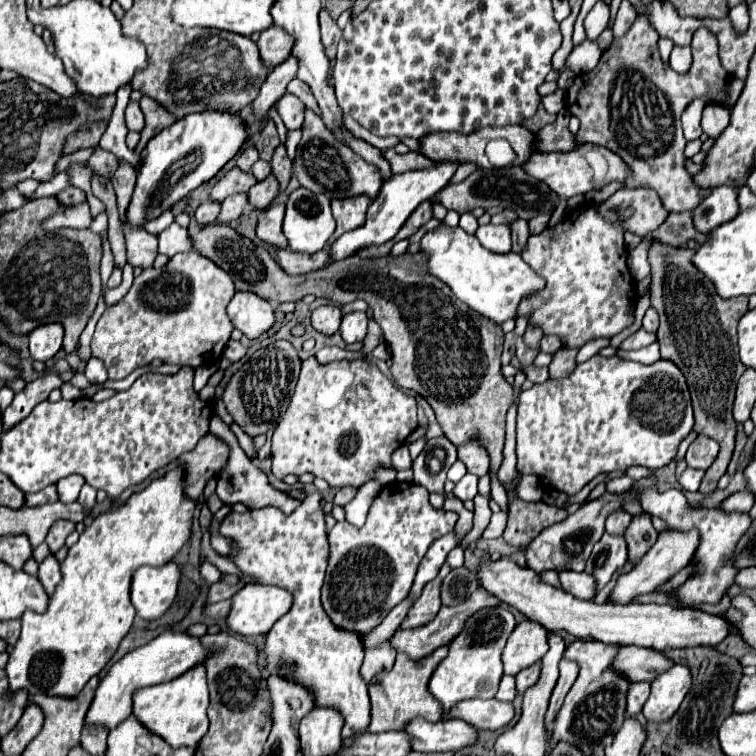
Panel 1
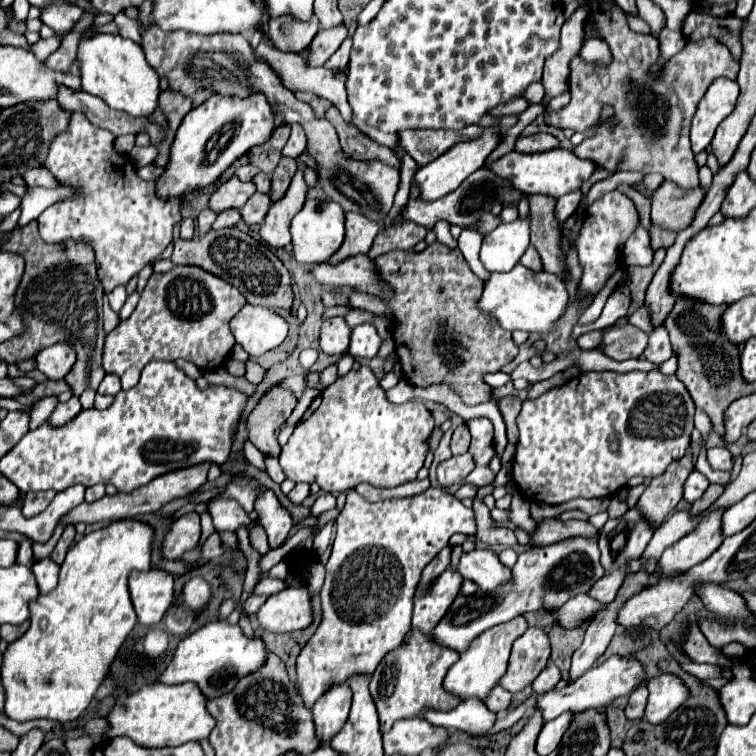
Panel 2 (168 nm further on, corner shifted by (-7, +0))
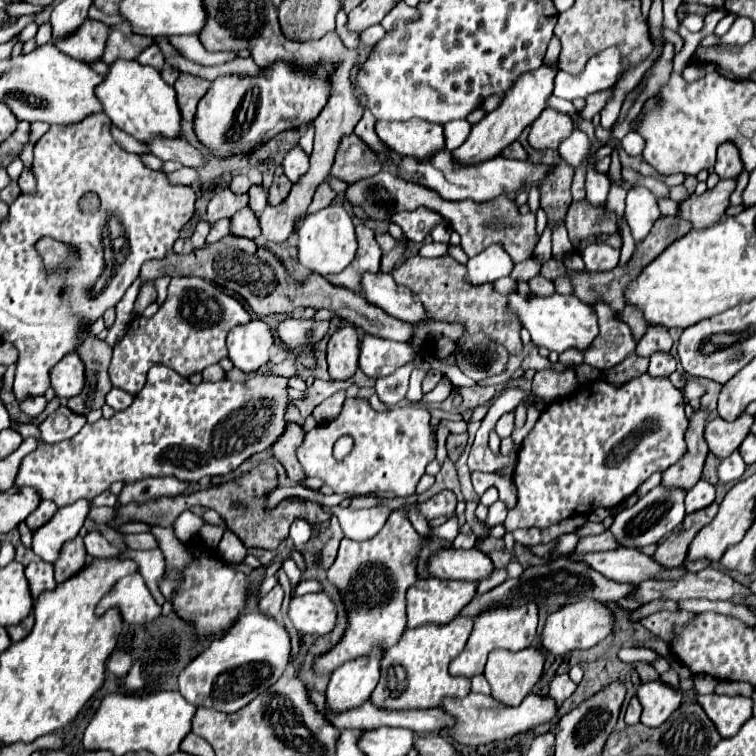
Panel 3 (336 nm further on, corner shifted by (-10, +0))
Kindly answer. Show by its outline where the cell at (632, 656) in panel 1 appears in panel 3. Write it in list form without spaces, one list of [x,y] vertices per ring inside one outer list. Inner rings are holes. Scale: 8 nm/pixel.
[[[470,692],[464,698],[442,700],[440,708],[454,718],[454,724],[444,728],[448,732],[448,736],[452,736],[456,742],[466,744],[466,746],[480,746],[480,744],[490,744],[496,740],[512,738],[512,736],[516,736],[528,728],[534,728],[542,722],[550,722],[558,712],[558,704],[552,698],[542,698],[536,694],[528,694],[520,706],[508,708],[508,706],[494,702],[490,696]]]

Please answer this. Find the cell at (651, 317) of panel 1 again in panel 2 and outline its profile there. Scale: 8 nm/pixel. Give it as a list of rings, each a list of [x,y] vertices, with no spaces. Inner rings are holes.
[[[659,324],[659,328],[653,328],[653,332],[649,334],[649,346],[645,350],[645,358],[653,364],[667,360],[673,354],[671,344],[669,344],[669,332],[663,324]]]

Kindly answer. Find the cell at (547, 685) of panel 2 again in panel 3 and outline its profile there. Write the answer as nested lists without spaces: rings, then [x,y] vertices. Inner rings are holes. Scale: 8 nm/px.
[[[560,674],[560,676],[556,676],[556,678],[552,680],[552,684],[550,684],[550,696],[552,696],[556,702],[562,704],[566,698],[570,698],[570,696],[574,694],[576,688],[578,688],[578,684],[572,682],[572,680],[568,678],[568,674]]]

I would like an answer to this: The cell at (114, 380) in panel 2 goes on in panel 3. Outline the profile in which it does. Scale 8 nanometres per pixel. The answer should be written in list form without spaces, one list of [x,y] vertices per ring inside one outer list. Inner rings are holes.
[[[112,388],[108,392],[108,396],[106,396],[106,404],[112,406],[116,412],[126,410],[132,404],[132,400],[134,400],[134,396],[128,394],[128,392],[124,392],[124,390],[120,390],[120,388]]]

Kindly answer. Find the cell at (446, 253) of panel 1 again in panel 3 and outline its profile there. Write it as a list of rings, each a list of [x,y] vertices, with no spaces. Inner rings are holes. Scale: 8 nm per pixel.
[[[510,294],[508,300],[510,310],[514,310],[520,316],[522,326],[530,332],[532,342],[536,346],[546,346],[548,350],[554,350],[558,354],[568,348],[586,352],[598,336],[598,318],[594,316],[594,310],[576,296],[552,294],[548,298],[532,296],[530,300],[524,300],[520,294]]]

